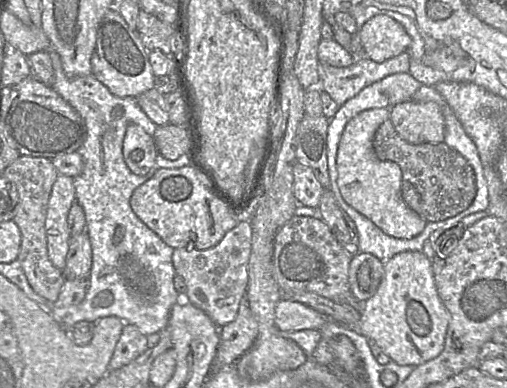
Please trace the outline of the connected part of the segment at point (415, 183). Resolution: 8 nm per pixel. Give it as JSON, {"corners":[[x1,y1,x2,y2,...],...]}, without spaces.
{"corners":[[389,118,377,129,373,148,380,160,399,165,402,172,401,197,426,222,453,217,472,203,477,189,474,170,460,153,445,142,410,144,399,136]]}

